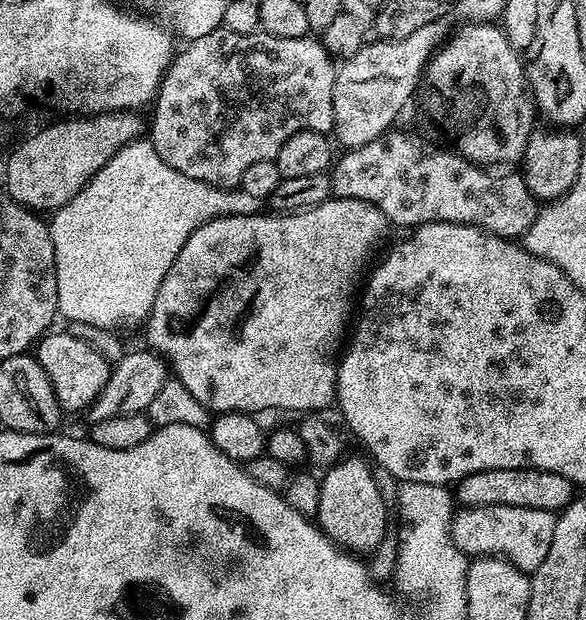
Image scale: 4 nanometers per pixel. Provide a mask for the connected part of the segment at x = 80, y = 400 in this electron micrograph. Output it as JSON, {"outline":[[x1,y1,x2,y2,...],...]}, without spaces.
{"outline":[[49,331,40,338,34,349,34,356,39,361,42,371,50,379,54,387,54,395,58,395,61,410,72,413,87,410,92,400,99,395,102,387,106,387,110,372,110,361,107,361,92,345,87,345,80,337,72,333,56,333]]}

